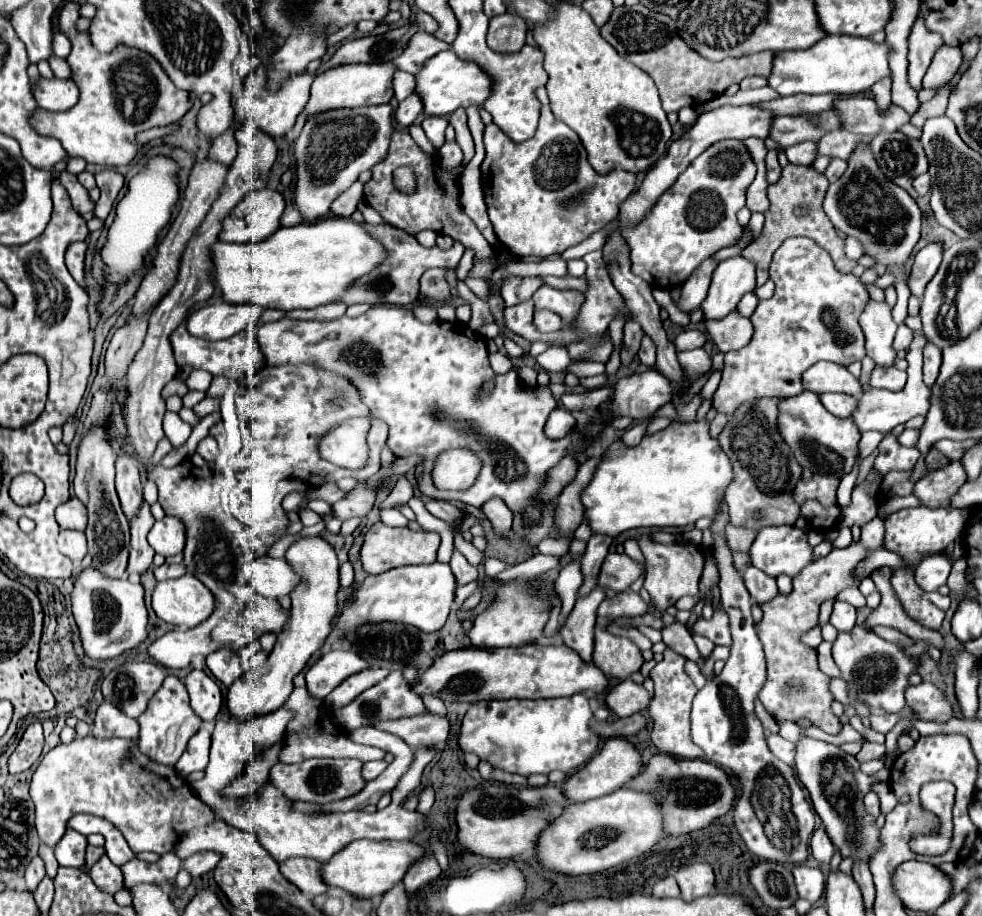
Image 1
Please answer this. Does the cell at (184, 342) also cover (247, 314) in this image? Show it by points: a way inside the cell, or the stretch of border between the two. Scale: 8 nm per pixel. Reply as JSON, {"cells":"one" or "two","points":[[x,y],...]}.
{"cells":"two","points":[[183,323],[190,335],[213,342],[228,339],[254,326]]}

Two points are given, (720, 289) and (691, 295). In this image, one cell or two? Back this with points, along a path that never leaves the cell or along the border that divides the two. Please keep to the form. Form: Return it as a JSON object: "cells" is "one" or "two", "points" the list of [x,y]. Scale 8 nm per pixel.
{"cells":"two","points":[[700,308],[700,305],[707,297],[711,278],[717,263]]}

